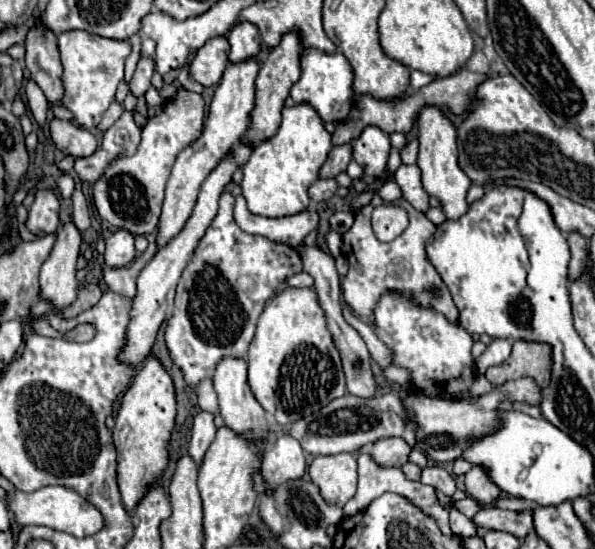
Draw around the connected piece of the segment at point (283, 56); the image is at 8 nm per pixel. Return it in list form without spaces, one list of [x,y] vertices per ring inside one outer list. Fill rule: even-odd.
[[[290,31],[290,35],[284,35],[282,41],[278,43],[278,47],[274,47],[274,51],[268,53],[266,61],[260,67],[258,79],[256,79],[256,107],[252,111],[252,123],[250,123],[248,131],[244,133],[242,141],[258,145],[260,141],[264,141],[276,133],[276,129],[280,127],[280,121],[282,121],[280,111],[290,93],[290,87],[298,81],[298,75],[302,75],[300,55],[302,55],[302,39],[298,39],[298,35],[294,35],[294,31]]]

